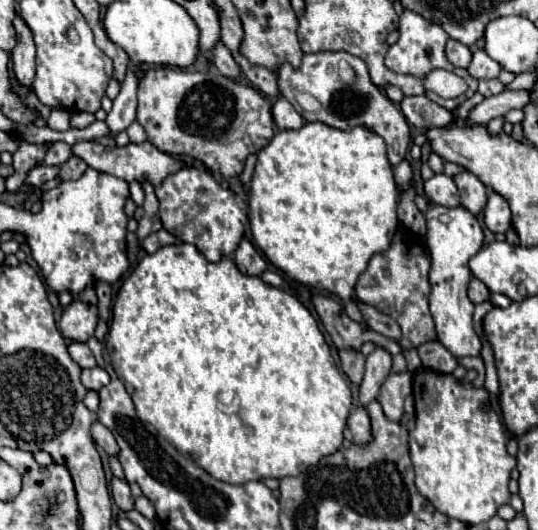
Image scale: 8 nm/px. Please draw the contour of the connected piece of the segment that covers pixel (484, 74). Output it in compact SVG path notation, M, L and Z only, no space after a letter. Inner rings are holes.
M476 50L472 56L472 62L468 66L468 72L476 80L490 80L490 78L498 78L500 64L496 60L492 60L484 50Z

